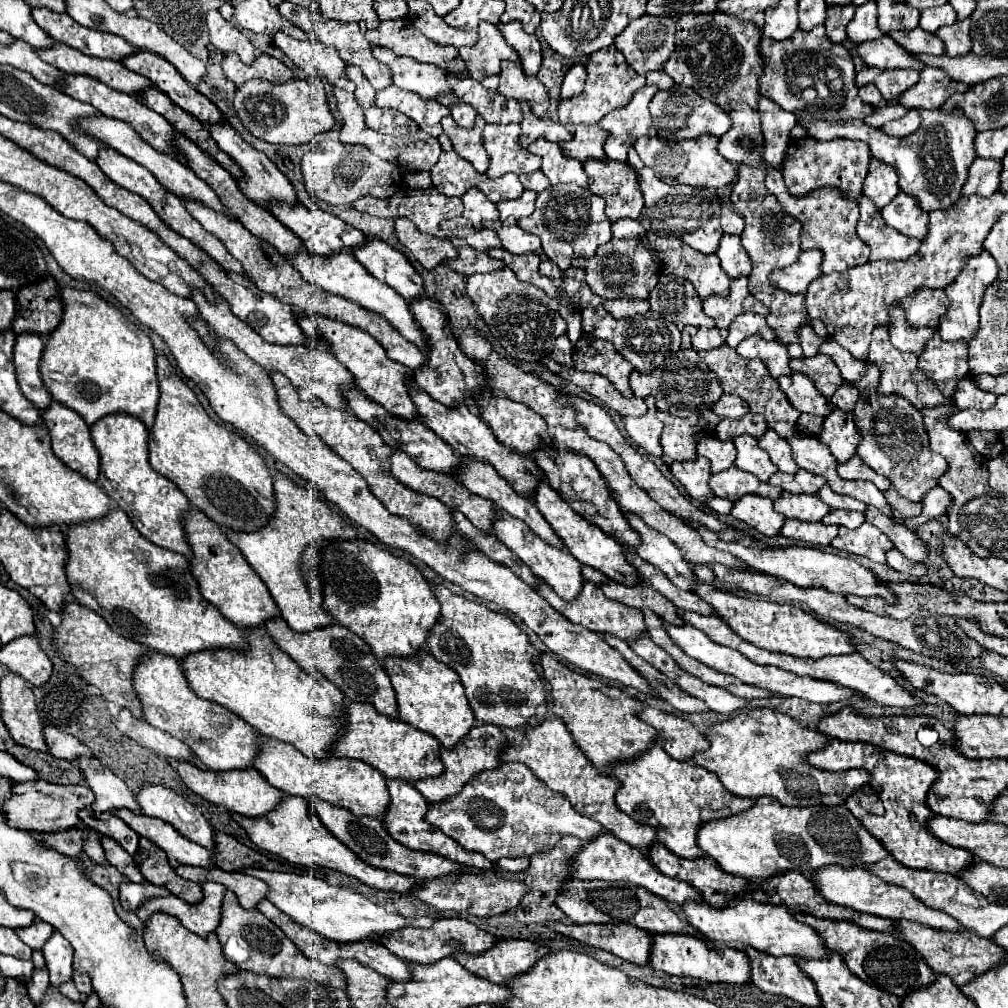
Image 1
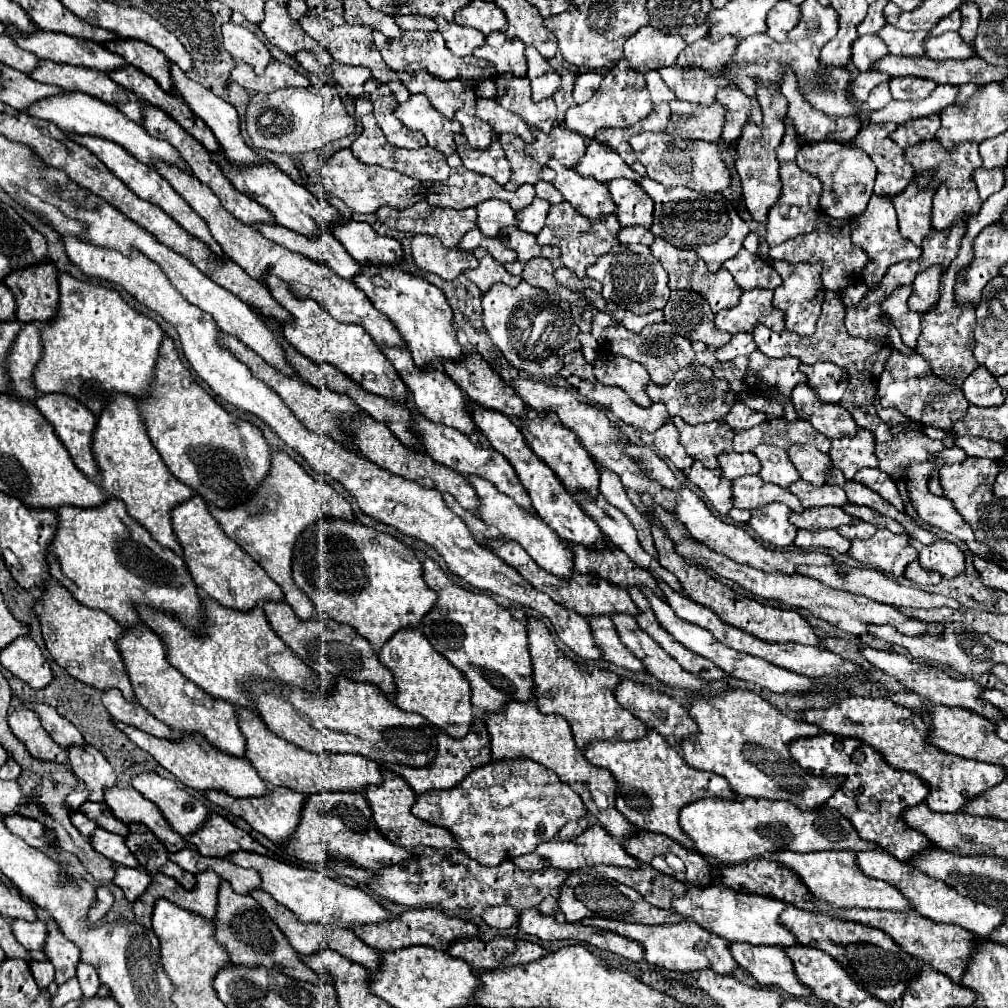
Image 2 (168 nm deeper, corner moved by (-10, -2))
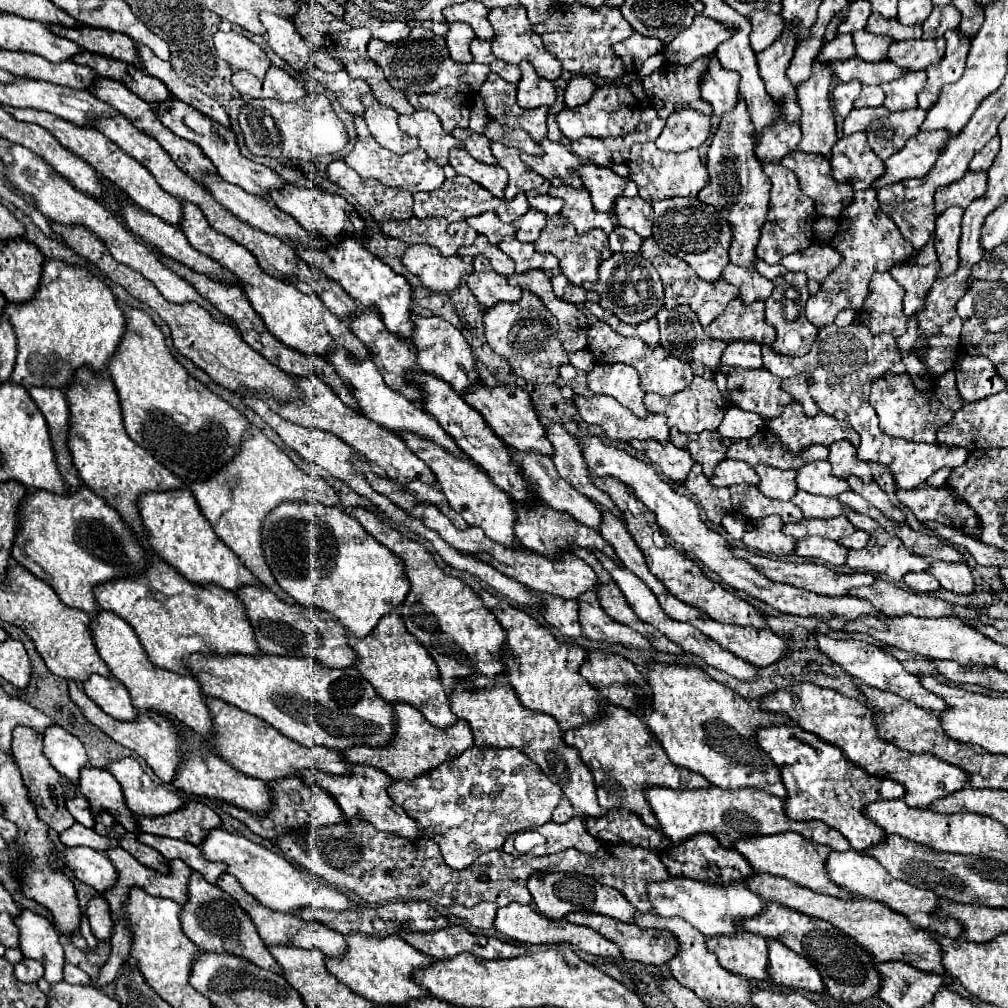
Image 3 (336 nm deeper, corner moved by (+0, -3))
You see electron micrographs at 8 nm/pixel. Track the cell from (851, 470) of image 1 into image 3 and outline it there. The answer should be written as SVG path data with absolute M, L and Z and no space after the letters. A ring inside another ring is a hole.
M851 476L847 482L849 482L851 488L857 490L867 502L871 502L875 508L879 508L889 520L893 520L893 522L905 522L905 516L901 514L901 510L891 504L889 496L879 488L879 484L877 484L875 480L871 480L869 484L865 484L865 482L861 482L857 476Z

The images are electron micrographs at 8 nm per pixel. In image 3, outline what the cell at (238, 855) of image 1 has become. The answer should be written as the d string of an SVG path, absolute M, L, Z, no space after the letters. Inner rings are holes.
M187 802L179 812L161 818L139 818L141 832L185 840L199 846L213 828L221 828L221 818L201 802Z

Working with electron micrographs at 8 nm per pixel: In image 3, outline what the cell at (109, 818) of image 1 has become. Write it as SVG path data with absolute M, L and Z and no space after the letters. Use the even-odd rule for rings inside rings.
M77 794L75 798L67 800L67 810L79 824L83 824L87 828L95 828L95 818L93 818L89 802L83 798L83 794Z

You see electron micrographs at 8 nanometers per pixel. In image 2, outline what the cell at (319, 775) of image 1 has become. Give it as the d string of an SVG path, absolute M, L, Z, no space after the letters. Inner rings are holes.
M235 707L235 713L239 717L239 727L243 731L243 737L247 741L245 757L255 767L257 775L273 785L273 787L289 787L293 791L299 791L303 795L313 795L321 791L359 791L365 793L367 785L379 785L381 783L381 769L375 761L353 755L353 753L311 753L297 745L291 745L289 741L277 737L269 727L263 723L263 719L247 709L247 707Z

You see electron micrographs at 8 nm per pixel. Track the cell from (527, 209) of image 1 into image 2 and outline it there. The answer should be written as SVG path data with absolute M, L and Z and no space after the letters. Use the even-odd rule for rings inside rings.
M535 197L529 207L525 207L523 211L517 211L517 225L521 231L537 235L543 229L547 213L549 213L549 203L543 203L543 199Z

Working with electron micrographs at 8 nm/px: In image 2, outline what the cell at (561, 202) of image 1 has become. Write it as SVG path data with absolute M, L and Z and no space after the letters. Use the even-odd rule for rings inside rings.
M563 201L555 207L551 207L545 227L543 231L537 235L537 243L539 245L557 245L561 249L561 261L565 263L565 267L569 267L571 271L575 271L577 277L585 277L585 269L589 265L593 265L601 255L609 253L611 247L617 243L617 233L619 233L619 221L615 219L615 215L607 217L607 219L583 219L583 215L577 215L575 207L571 207L571 203Z

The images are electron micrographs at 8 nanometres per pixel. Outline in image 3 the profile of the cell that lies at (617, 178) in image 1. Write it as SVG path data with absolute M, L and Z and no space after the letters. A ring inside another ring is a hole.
M641 196L617 200L615 218L617 218L619 226L635 230L641 238L649 238L651 236L653 208L651 208L651 204L647 200L641 200Z

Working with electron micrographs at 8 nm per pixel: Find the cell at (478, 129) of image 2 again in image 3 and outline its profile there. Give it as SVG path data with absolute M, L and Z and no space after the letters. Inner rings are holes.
M465 132L461 136L463 140L463 146L465 150L479 162L485 162L485 164L497 164L495 162L495 156L491 154L491 142L483 136L483 134L475 134L475 132Z

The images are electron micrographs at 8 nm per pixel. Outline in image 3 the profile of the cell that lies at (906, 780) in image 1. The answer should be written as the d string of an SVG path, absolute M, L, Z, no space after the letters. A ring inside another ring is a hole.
M769 726L769 728L761 728L757 730L757 742L761 744L761 748L773 758L773 762L777 766L781 766L781 776L787 788L787 802L785 802L785 812L791 820L823 820L825 824L829 824L831 828L839 830L855 850L863 852L871 846L877 846L879 842L885 840L885 832L869 818L865 818L863 808L871 802L877 800L889 800L889 798L903 798L903 786L895 780L889 778L877 778L867 774L863 768L859 768L857 764L849 762L845 758L845 754L841 752L841 748L829 744L829 742L821 742L819 736L809 734L807 730L799 728L799 726Z

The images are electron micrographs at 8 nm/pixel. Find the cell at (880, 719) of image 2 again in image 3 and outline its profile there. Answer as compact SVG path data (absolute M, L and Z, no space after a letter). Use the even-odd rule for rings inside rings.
M815 684L787 686L765 696L759 702L759 706L763 710L787 714L797 726L805 728L807 732L813 732L825 742L839 746L851 762L859 764L871 776L891 778L903 784L905 802L913 808L929 808L935 800L941 800L949 796L949 792L957 792L969 784L969 776L965 770L945 760L939 760L937 756L931 754L917 756L917 754L901 752L899 748L893 748L893 744L889 744L887 740L881 740L881 736L877 736L877 724L873 724L873 708L861 704L855 698L847 698L835 690L819 688Z

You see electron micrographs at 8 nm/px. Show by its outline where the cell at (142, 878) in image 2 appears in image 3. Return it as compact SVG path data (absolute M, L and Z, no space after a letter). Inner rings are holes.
M87 846L63 848L57 852L61 868L73 868L75 878L93 886L97 892L103 894L117 882L117 870L103 852Z

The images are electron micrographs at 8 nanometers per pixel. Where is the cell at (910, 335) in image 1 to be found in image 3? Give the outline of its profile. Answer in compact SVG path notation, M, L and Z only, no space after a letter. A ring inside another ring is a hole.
M889 272L875 274L871 282L871 296L865 300L859 316L873 334L891 334L893 338L905 334L907 316L901 308L903 288Z

